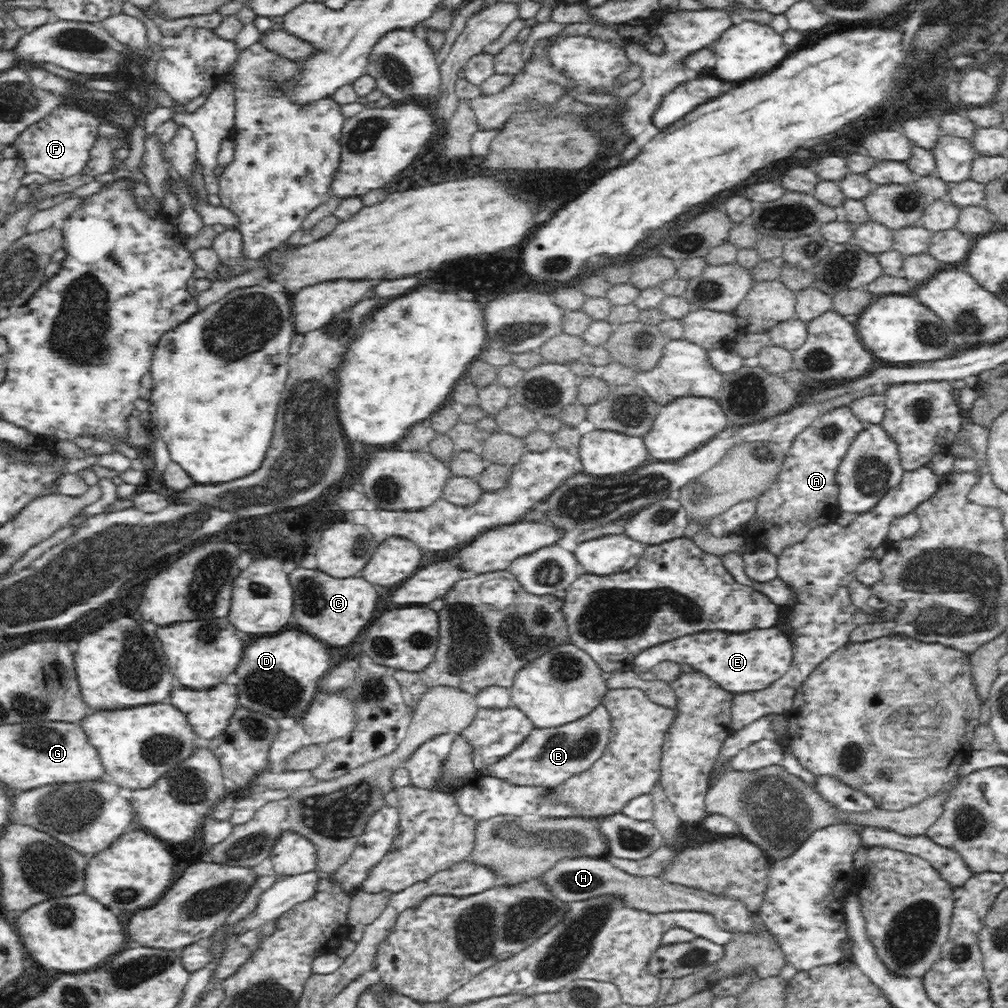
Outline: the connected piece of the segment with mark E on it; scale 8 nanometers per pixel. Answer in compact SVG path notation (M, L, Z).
M777 627L767 629L751 630L743 633L726 633L724 631L704 631L683 636L670 642L652 646L637 654L632 661L632 671L637 674L650 671L652 667L660 662L670 661L680 664L689 664L692 668L709 676L717 682L724 690L732 694L746 694L759 691L769 687L776 679L782 678L789 671L792 664L793 647L788 636L782 634Z

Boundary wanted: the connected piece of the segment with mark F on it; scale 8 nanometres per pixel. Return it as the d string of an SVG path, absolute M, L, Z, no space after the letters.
M67 105L57 107L50 116L40 120L38 124L28 127L11 146L17 150L17 156L25 159L25 172L38 172L51 178L52 180L62 180L74 174L80 174L86 170L91 159L91 150L95 142L99 139L98 126L103 119L89 112L84 112L81 108L73 109Z

